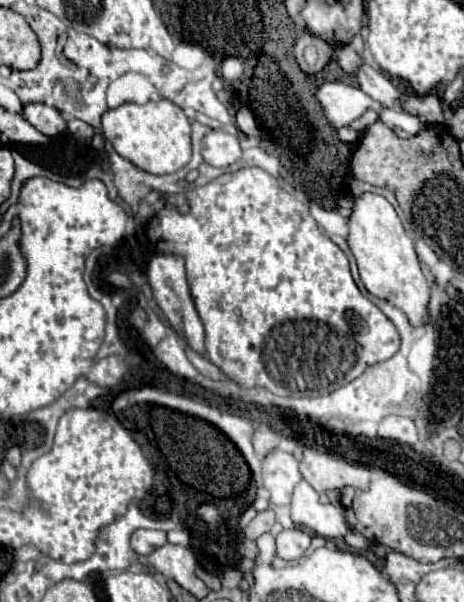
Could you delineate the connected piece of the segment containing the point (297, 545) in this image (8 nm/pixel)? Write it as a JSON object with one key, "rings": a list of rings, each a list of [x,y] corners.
{"rings":[[[282,530],[278,536],[276,536],[276,554],[284,560],[296,560],[300,558],[308,546],[310,546],[312,538],[310,534],[302,532],[302,530]]]}

